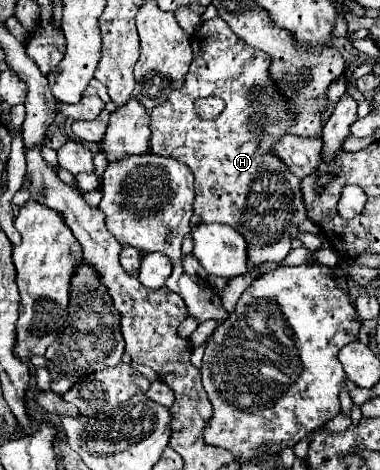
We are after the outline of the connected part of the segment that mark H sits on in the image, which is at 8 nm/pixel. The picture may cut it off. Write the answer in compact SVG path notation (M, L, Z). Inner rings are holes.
M222 18L202 22L190 38L194 48L194 60L184 86L172 92L164 104L152 108L150 116L150 150L164 154L186 164L196 178L194 214L204 222L222 222L232 226L244 236L248 244L248 266L260 266L264 262L282 262L292 250L292 240L300 234L300 224L308 220L304 206L300 178L274 154L274 144L294 126L294 114L290 100L278 90L270 78L270 56L262 50L246 46ZM206 96L220 96L226 106L216 120L202 120L194 112L194 100Z

